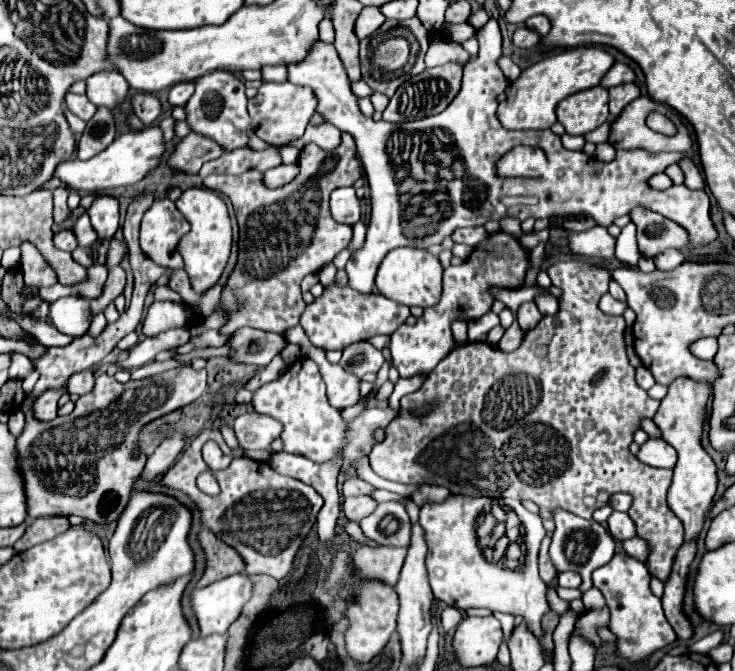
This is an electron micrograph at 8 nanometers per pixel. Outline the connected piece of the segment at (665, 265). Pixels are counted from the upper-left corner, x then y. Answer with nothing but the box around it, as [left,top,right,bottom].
[654,249,684,271]

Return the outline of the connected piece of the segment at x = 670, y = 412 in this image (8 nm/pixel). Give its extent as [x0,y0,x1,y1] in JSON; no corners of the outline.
[652,379,718,539]

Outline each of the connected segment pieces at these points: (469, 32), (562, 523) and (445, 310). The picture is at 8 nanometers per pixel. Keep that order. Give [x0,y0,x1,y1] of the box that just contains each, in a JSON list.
[[450,22,476,43],[550,509,616,589],[390,231,530,379]]

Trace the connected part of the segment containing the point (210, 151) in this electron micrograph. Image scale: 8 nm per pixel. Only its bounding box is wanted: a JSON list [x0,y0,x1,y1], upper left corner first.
[166,135,220,175]

